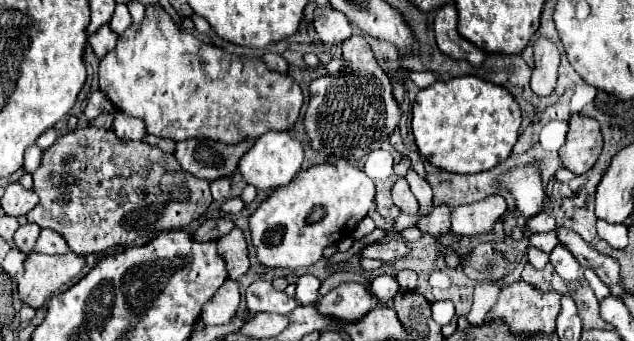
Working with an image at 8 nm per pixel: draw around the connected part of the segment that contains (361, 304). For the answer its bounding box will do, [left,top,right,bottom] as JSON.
[315,283,377,323]

